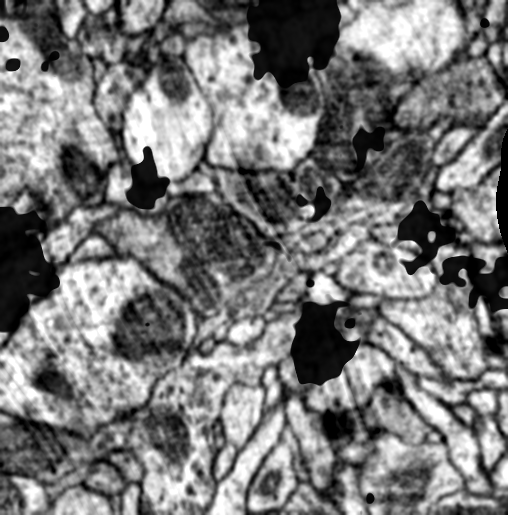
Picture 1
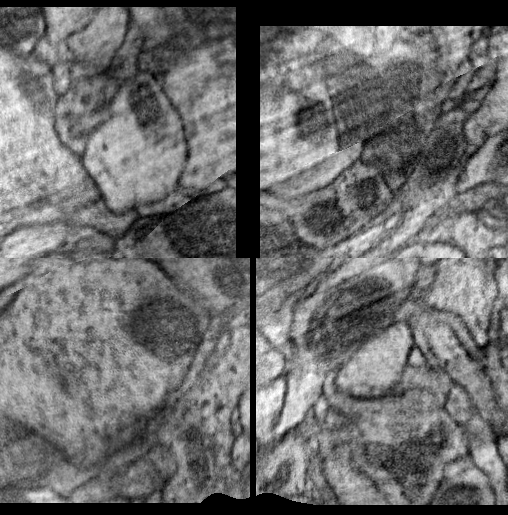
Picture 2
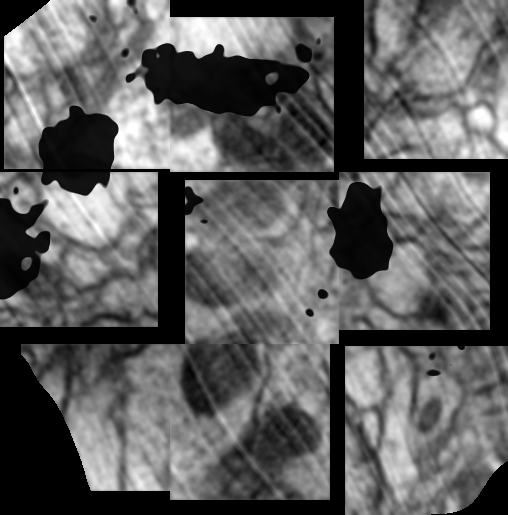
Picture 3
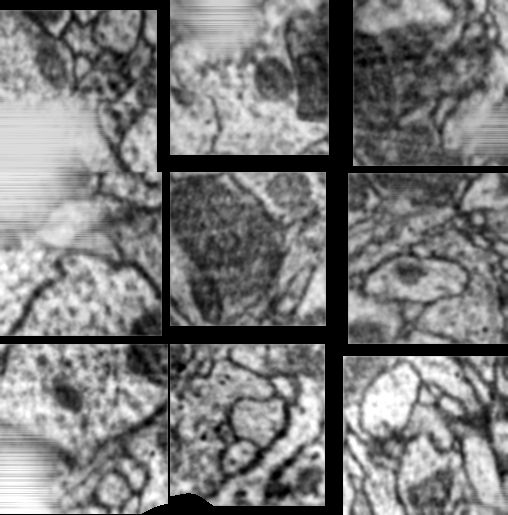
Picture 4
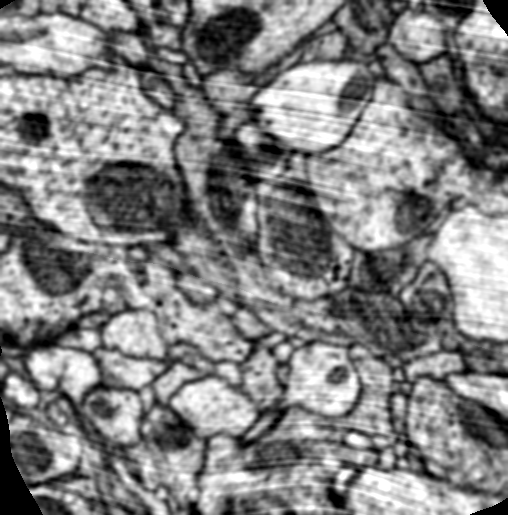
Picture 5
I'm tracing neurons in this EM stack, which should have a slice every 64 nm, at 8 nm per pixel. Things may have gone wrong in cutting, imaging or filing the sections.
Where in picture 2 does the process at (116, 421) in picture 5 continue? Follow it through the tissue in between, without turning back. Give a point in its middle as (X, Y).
(282, 472)

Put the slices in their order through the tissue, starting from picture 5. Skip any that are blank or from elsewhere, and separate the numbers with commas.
5, 3, 1, 4, 2

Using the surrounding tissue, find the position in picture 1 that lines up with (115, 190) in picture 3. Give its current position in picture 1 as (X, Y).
(190, 137)

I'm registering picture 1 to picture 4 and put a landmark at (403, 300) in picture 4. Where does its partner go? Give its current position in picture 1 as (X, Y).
(381, 291)

